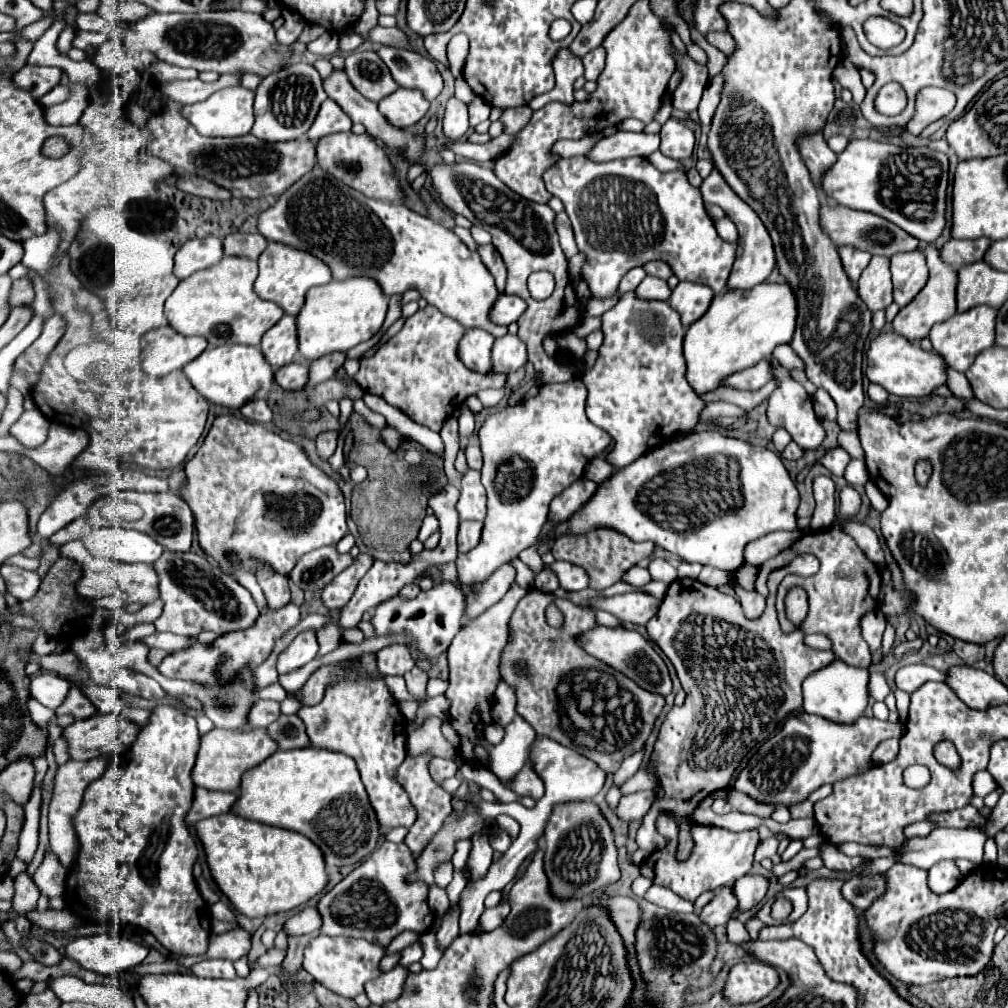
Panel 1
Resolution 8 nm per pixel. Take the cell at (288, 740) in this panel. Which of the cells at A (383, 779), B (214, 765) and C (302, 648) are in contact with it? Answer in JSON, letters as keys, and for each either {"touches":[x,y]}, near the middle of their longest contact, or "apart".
{"A":{"touches":[304,728]},"B":{"touches":[272,738]},"C":"apart"}

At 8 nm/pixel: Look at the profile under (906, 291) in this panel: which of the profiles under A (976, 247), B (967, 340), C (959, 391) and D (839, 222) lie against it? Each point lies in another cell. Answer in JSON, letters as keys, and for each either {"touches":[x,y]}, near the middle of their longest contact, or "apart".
{"A":"apart","B":"apart","C":"apart","D":{"touches":[905,251]}}

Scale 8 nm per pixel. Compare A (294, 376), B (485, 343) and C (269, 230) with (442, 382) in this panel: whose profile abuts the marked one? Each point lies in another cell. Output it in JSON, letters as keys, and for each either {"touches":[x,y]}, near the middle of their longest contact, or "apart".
{"A":"apart","B":{"touches":[464,363]},"C":{"touches":[447,315]}}

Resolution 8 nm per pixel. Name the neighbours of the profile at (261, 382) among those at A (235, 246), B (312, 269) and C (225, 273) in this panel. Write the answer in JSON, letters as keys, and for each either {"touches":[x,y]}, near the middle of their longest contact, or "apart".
{"A":"apart","B":"apart","C":{"touches":[234,343]}}

